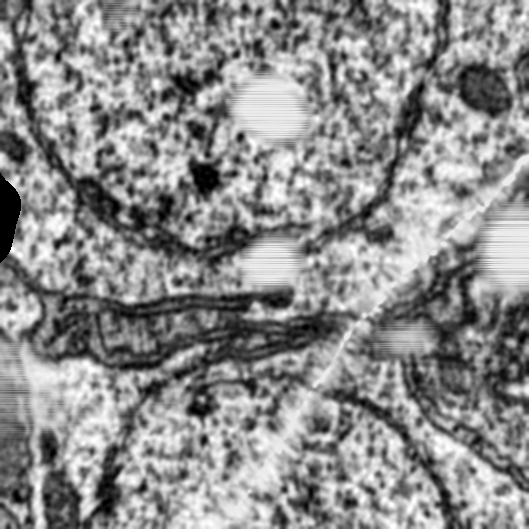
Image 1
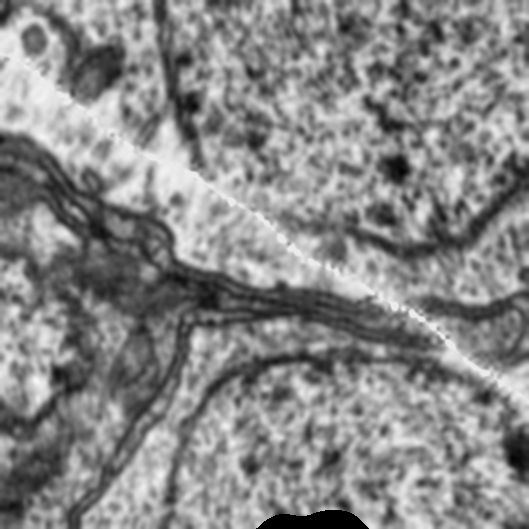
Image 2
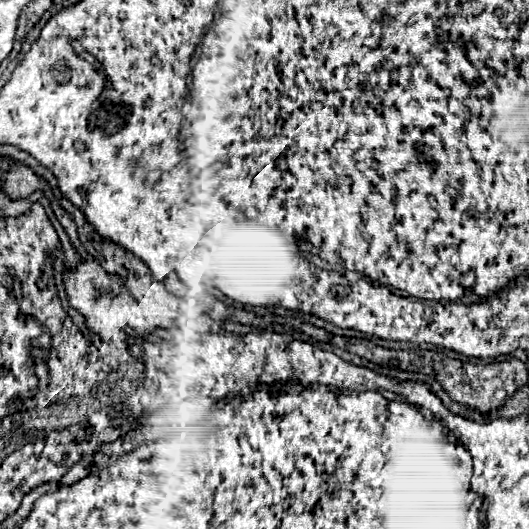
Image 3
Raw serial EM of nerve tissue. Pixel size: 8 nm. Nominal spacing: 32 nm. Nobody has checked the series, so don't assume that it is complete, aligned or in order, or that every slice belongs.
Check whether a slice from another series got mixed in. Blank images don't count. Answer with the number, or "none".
none

